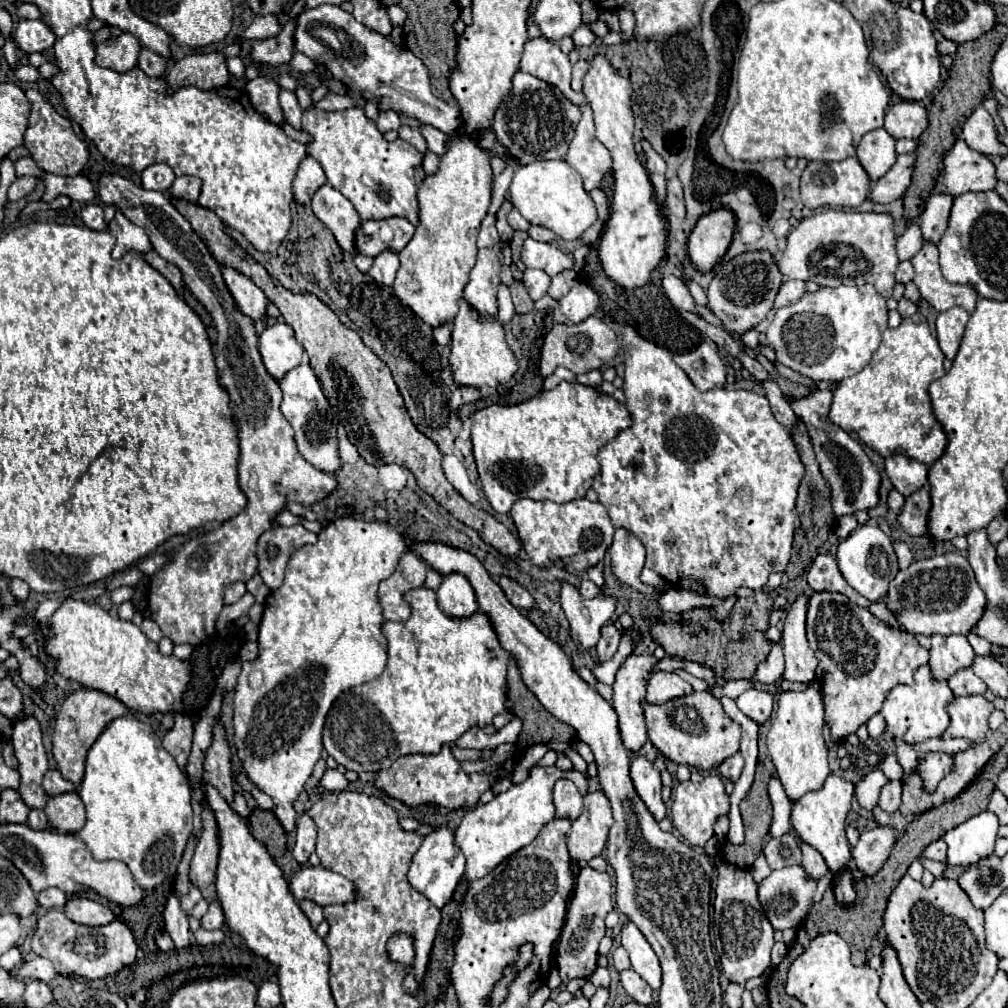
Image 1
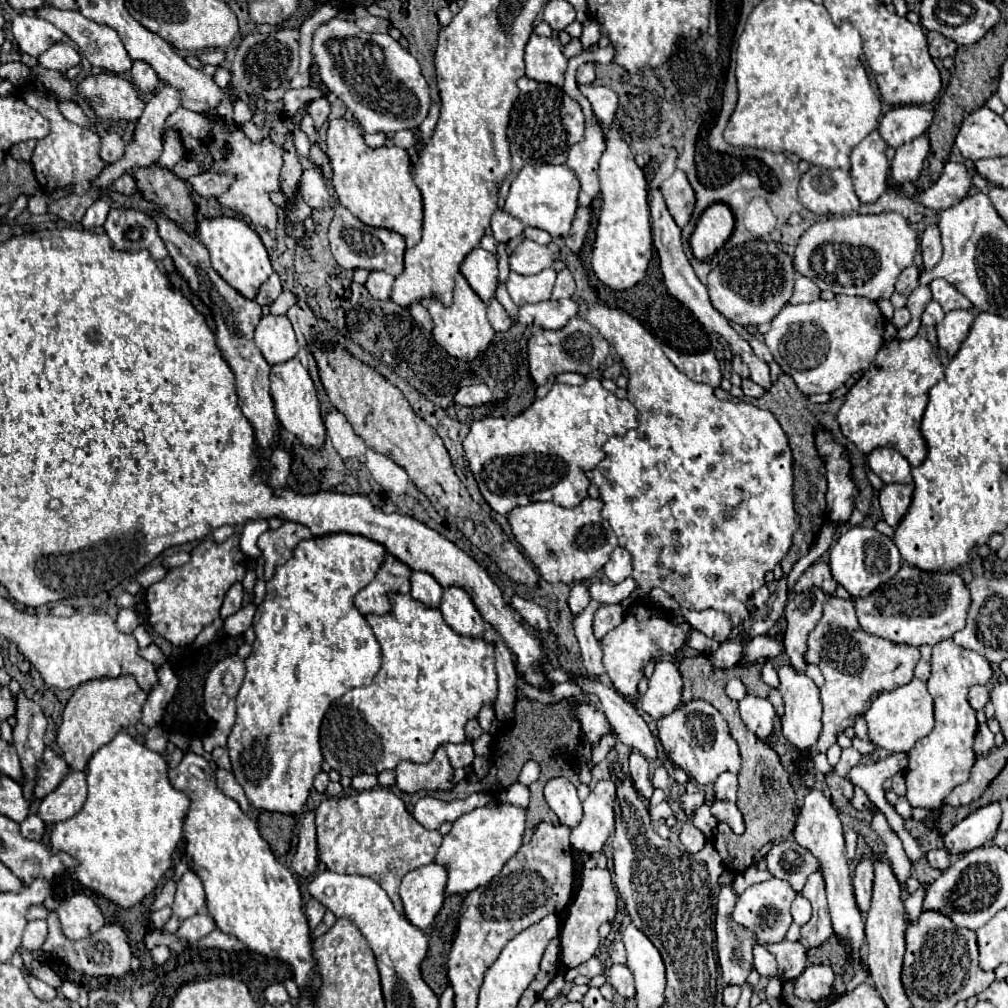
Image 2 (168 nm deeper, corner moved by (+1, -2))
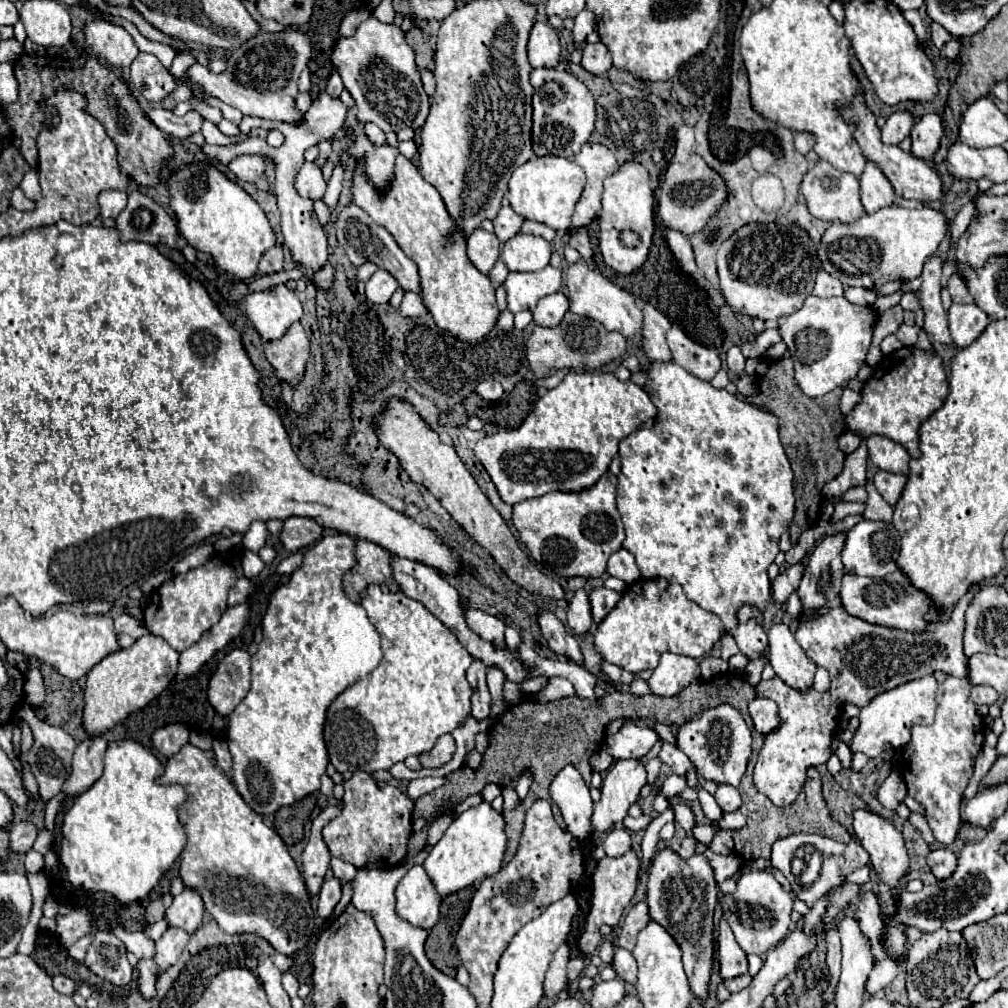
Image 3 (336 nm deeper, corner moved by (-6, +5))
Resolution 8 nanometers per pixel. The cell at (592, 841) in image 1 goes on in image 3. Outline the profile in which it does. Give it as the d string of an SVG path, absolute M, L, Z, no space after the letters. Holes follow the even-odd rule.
M616 760L602 782L600 800L594 802L590 832L610 832L624 820L628 808L638 800L646 784L646 770L640 760Z

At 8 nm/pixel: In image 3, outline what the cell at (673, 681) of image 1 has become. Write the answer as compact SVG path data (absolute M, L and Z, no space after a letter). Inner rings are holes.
M664 652L648 684L652 694L656 696L676 696L698 678L700 678L698 660L684 654Z

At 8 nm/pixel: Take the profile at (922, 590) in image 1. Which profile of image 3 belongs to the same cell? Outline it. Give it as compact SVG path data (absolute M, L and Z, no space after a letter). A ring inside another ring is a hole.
M896 570L894 574L888 574L884 578L864 578L864 576L846 574L842 578L840 596L842 596L842 606L846 608L848 614L862 618L870 624L898 628L912 634L926 630L930 622L926 622L924 616L930 614L930 610L934 610L934 602L930 602L930 598L926 598L922 590L914 590L914 586L910 586L910 578L906 578L902 570Z

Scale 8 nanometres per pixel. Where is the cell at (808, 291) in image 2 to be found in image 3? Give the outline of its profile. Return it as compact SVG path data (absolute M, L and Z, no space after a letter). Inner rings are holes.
M818 270L818 276L816 276L816 284L814 284L812 294L818 296L818 298L844 296L844 284L840 280L832 278L830 274L826 274L824 270Z

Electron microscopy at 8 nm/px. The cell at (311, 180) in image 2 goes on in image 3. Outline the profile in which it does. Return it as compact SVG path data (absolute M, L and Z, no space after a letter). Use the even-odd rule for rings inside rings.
M304 162L296 176L296 190L300 196L310 200L320 200L326 192L326 180L322 178L322 170L314 162Z

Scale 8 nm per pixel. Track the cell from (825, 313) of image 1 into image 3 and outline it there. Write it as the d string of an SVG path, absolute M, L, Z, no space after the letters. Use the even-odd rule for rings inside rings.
M808 296L804 306L788 316L782 316L778 332L790 350L796 370L796 382L806 396L824 396L830 390L848 384L856 378L872 344L872 334L878 322L870 306L858 306L840 298Z

